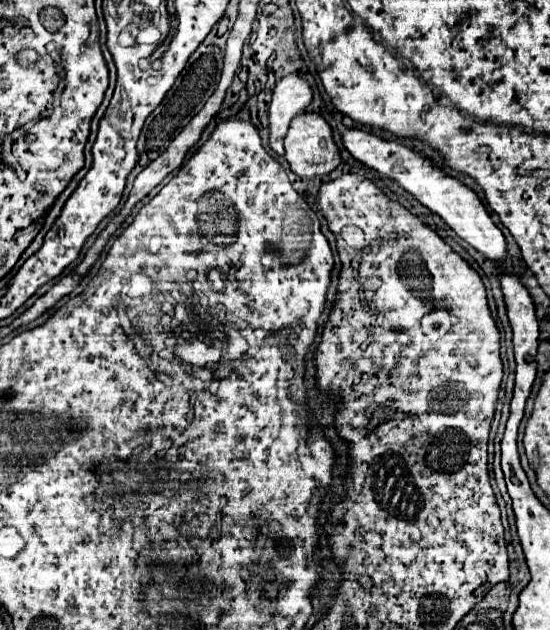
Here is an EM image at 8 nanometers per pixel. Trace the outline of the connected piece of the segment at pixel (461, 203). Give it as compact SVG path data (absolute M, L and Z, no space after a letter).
M349 129L343 133L343 145L357 161L387 175L399 187L403 187L407 193L411 193L421 205L425 205L429 211L437 213L463 241L467 241L471 247L475 247L481 255L485 255L487 259L491 259L495 263L505 261L505 257L507 257L505 237L503 237L501 229L491 221L485 205L481 203L481 199L477 197L477 193L473 189L469 189L467 185L459 183L457 179L445 175L431 161L427 161L421 153L417 153L405 145L385 141L373 133L367 133L361 129Z

